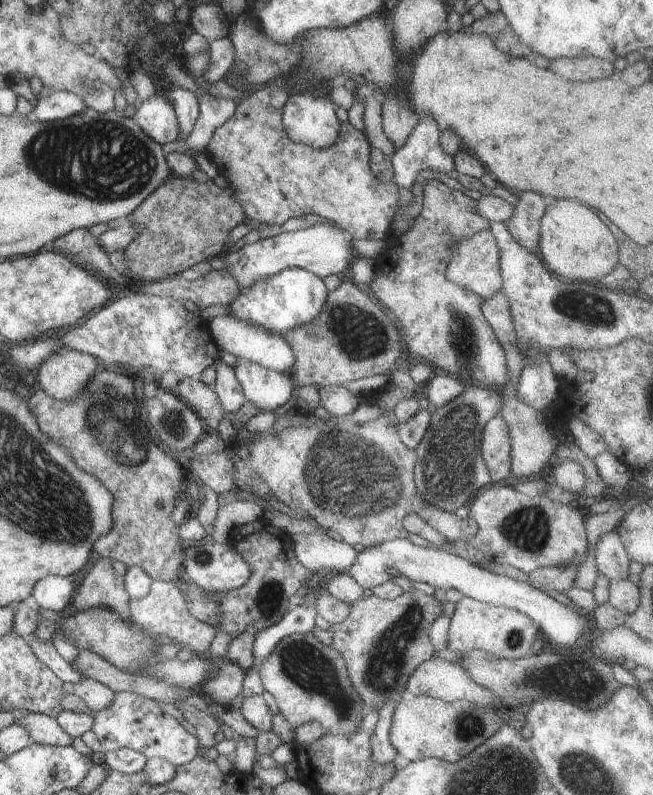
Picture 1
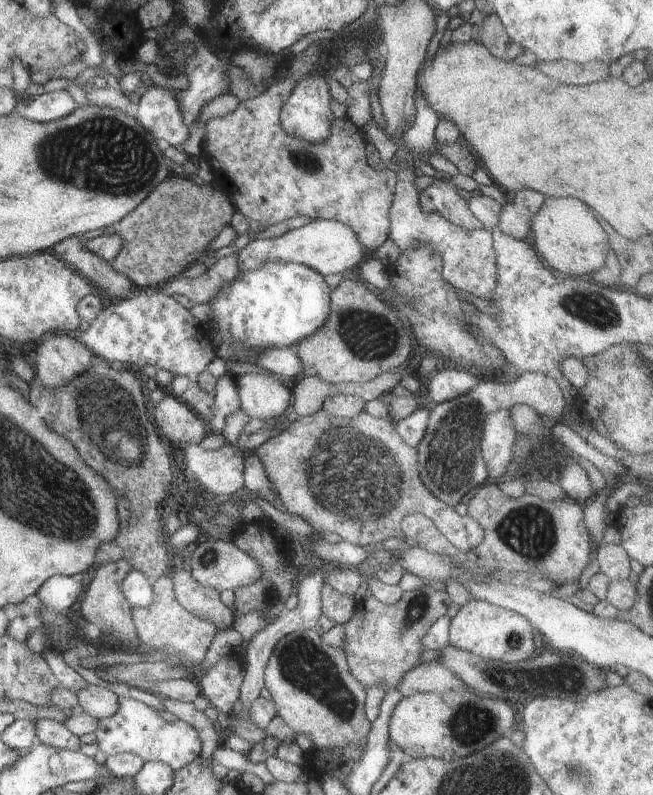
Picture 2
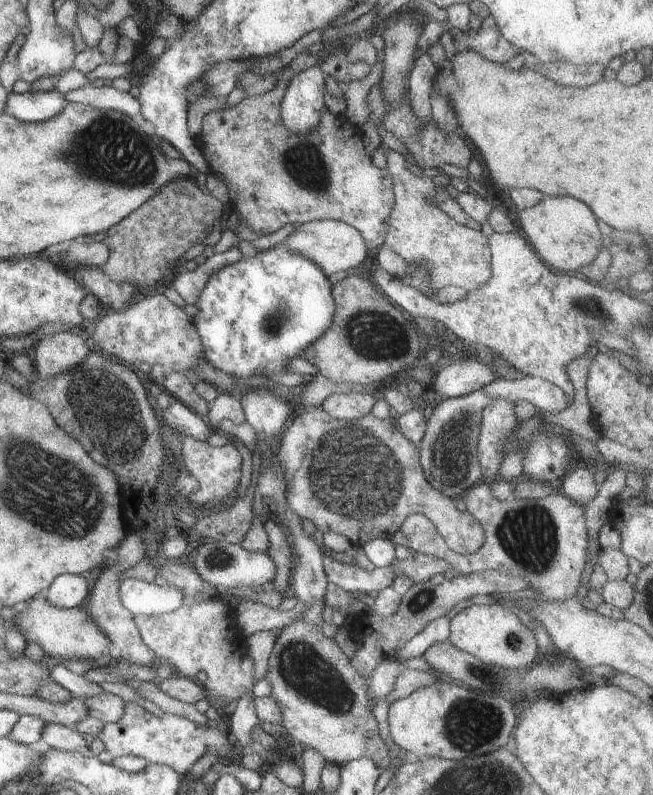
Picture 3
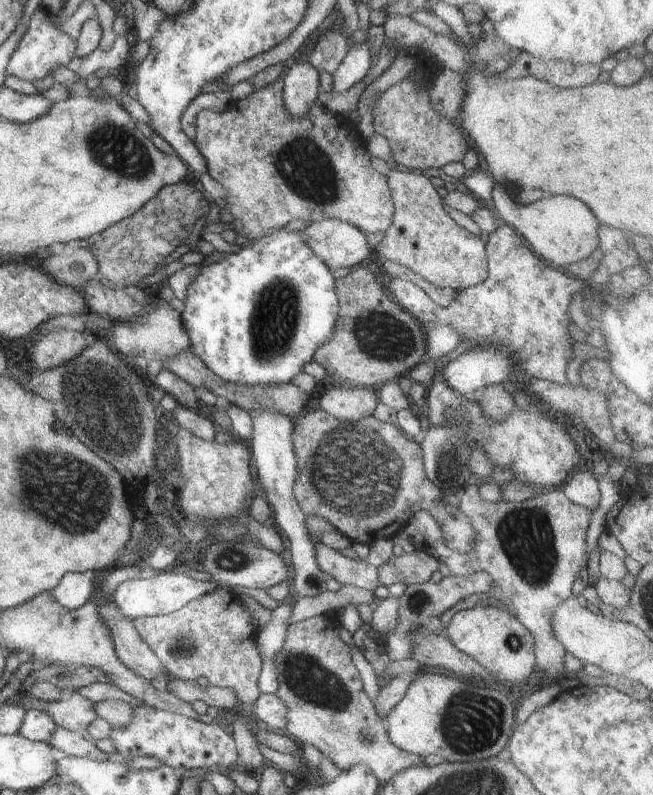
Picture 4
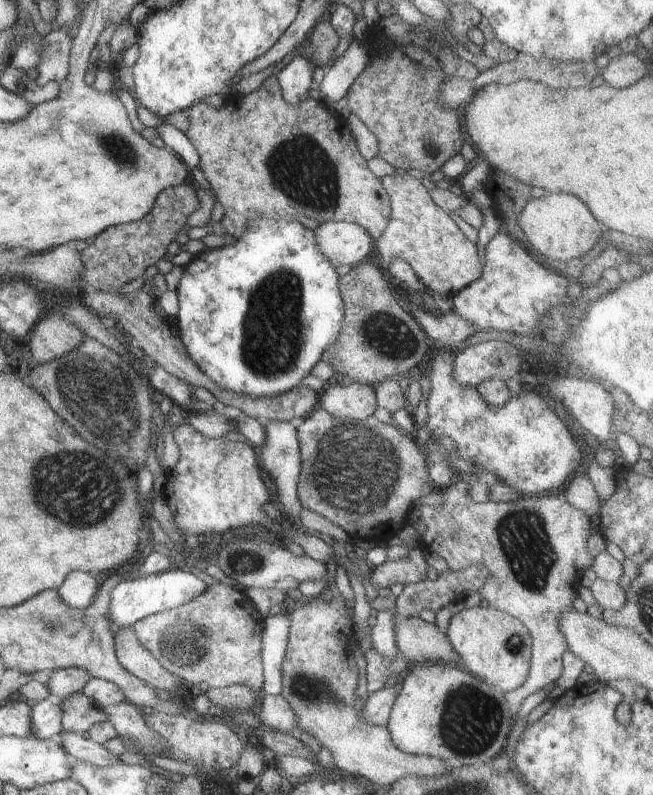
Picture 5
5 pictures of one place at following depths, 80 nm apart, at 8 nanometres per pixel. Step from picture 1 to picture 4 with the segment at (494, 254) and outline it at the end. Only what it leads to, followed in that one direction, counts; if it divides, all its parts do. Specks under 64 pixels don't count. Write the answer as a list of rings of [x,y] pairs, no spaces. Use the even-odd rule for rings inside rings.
[[[376,133],[371,140],[363,141],[366,151],[371,157],[384,159],[392,170],[387,174],[387,181],[394,201],[395,211],[391,225],[387,228],[384,238],[378,246],[378,251],[384,258],[404,264],[425,278],[425,282],[433,284],[436,288],[454,288],[457,291],[476,286],[485,281],[489,275],[487,263],[486,240],[467,228],[460,226],[445,209],[443,200],[438,195],[436,187],[429,178],[416,172],[402,172],[396,169],[399,164],[391,153],[391,146],[384,136]]]

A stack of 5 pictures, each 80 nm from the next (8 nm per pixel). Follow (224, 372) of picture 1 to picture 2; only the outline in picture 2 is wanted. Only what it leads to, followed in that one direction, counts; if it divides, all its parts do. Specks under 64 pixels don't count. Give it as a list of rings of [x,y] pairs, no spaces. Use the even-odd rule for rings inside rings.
[[[226,372],[217,378],[214,390],[215,403],[213,417],[209,421],[211,429],[221,431],[225,426],[224,418],[241,408],[234,377]]]

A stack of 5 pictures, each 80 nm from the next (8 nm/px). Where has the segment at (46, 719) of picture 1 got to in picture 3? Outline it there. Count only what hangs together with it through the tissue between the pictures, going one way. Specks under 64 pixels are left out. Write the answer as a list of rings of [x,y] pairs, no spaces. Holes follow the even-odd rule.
[[[46,723],[41,738],[52,749],[80,753],[87,757],[94,756],[92,751],[90,753],[90,744],[84,739],[82,733],[66,725]]]

